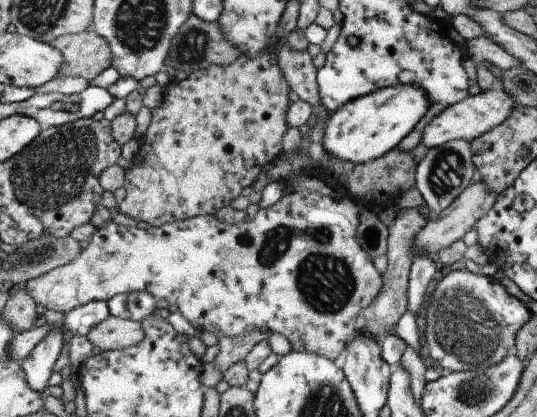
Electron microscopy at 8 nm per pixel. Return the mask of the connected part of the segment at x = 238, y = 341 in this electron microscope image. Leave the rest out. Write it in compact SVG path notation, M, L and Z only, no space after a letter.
M253 331L252 333L245 333L235 338L224 335L217 342L219 352L213 360L213 364L218 370L225 373L235 362L245 360L251 350L255 348L255 345L263 339L267 340L269 336L270 332L267 331Z

